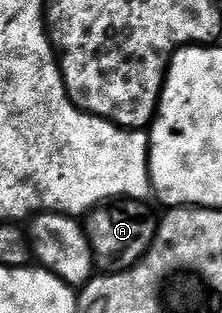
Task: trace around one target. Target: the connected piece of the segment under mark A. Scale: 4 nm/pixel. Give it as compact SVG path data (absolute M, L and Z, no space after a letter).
M119 199L114 203L101 204L90 211L85 221L85 232L100 270L108 269L106 272L111 275L122 273L124 269L133 268L145 256L155 241L157 228L157 217L147 207L142 201Z

